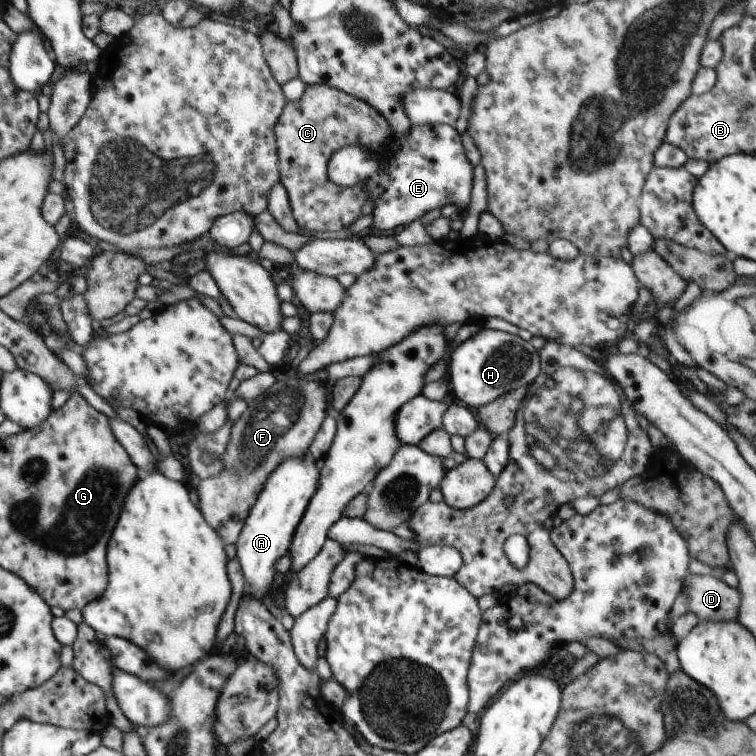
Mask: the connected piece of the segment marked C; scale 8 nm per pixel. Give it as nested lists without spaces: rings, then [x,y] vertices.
[[[327,84],[307,85],[298,102],[287,102],[275,126],[279,181],[288,193],[292,214],[300,229],[336,232],[360,216],[368,199],[366,188],[360,184],[352,188],[334,184],[328,176],[330,157],[350,144],[362,144],[362,148],[378,152],[393,134],[392,127],[378,110]]]

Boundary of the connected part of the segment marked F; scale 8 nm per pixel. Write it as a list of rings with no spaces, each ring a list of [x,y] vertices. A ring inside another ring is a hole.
[[[289,371],[287,380],[277,380],[260,399],[247,401],[248,408],[232,426],[230,442],[220,456],[224,470],[218,476],[200,479],[195,488],[202,516],[224,543],[236,544],[250,510],[250,498],[258,496],[271,471],[286,458],[308,453],[310,444],[326,418],[325,383],[308,381]]]

